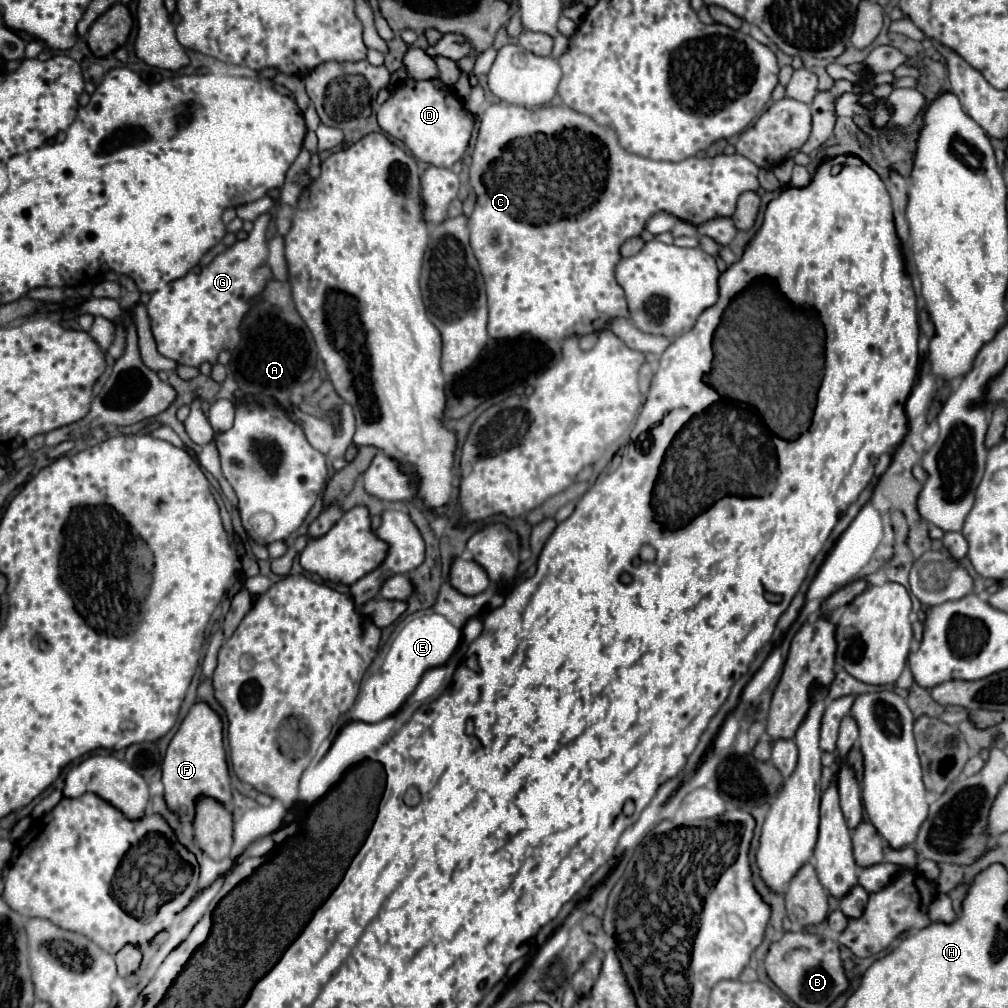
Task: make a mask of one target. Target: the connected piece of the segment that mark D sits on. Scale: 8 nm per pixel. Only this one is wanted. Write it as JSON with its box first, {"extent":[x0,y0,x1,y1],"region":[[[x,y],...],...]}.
{"extent":[378,80,474,168],"region":[[[404,80],[390,98],[378,108],[378,124],[382,130],[406,144],[414,158],[442,168],[452,168],[468,148],[474,120],[464,102],[452,94],[440,80]]]}

